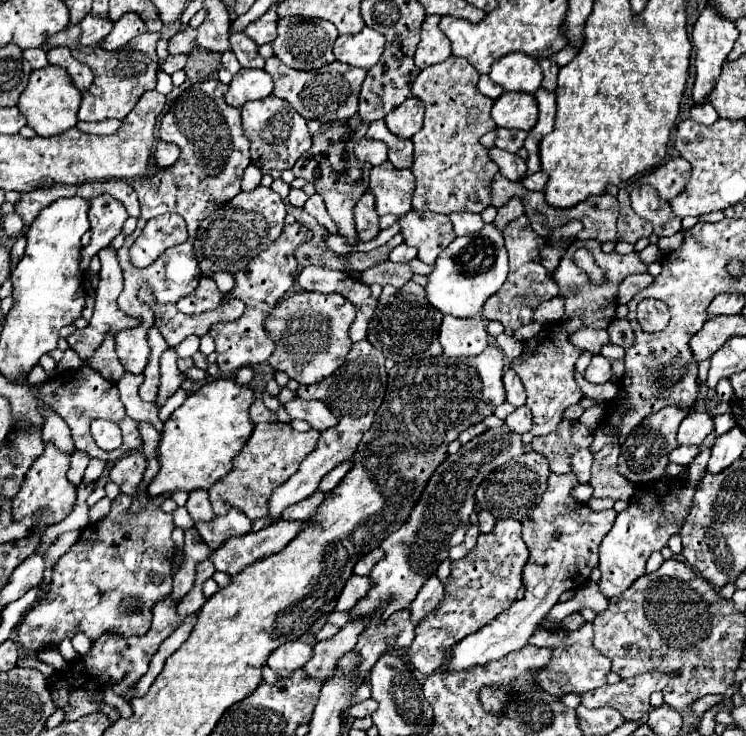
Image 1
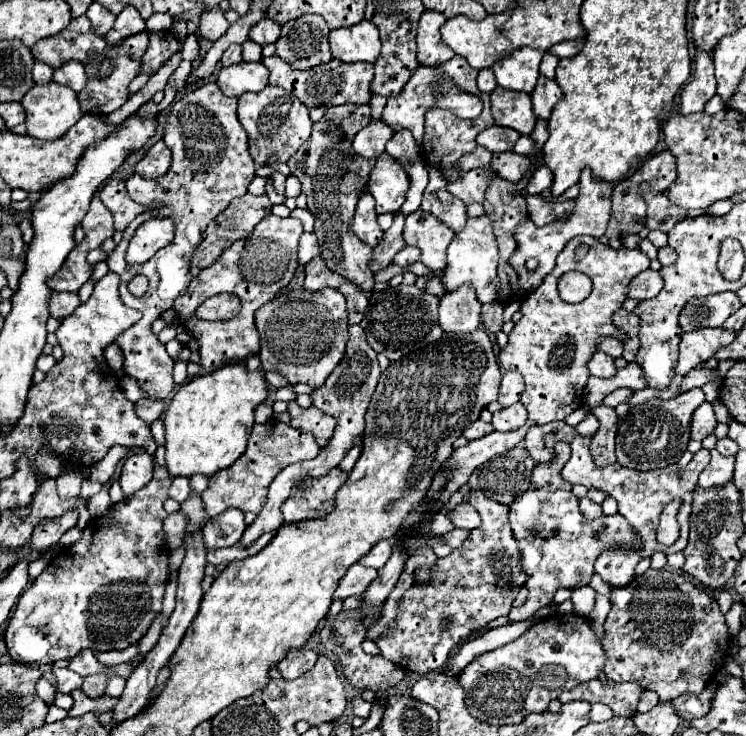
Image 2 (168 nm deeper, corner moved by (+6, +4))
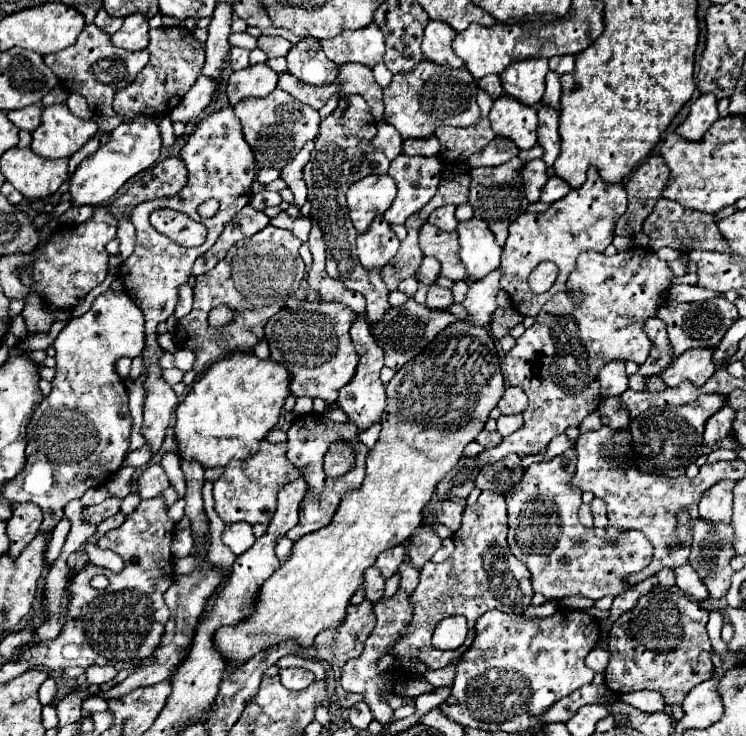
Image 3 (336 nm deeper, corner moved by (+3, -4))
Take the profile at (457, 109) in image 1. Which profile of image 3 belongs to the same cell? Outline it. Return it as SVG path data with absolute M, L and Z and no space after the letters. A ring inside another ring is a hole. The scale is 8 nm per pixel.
M477 88L477 104L481 108L481 120L479 120L479 130L469 130L469 128L451 128L451 126L439 126L435 130L437 140L441 142L441 150L437 158L445 164L465 164L467 158L487 146L495 138L495 132L491 130L489 124L489 110L493 106L493 100L485 94L483 88Z

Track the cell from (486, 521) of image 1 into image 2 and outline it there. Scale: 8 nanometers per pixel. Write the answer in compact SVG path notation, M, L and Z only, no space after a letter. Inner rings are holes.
M462 502L458 504L452 514L450 514L452 522L456 528L464 528L464 530L474 530L476 526L480 526L480 514L476 514L476 510L468 504L468 502Z

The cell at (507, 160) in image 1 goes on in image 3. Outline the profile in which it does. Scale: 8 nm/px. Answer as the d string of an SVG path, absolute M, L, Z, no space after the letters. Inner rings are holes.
M529 160L519 170L519 178L523 180L525 196L529 202L539 200L539 192L543 188L543 182L547 182L547 166L543 160Z

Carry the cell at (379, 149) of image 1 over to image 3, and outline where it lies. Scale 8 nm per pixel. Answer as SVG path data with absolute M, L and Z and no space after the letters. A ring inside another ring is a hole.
M379 122L377 124L377 136L371 140L371 146L375 150L381 150L389 160L393 160L395 156L401 154L401 134L387 122Z

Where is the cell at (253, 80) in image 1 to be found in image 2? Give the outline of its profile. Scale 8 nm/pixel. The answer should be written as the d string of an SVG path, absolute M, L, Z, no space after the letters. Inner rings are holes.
M240 62L222 68L218 86L226 96L242 96L244 92L258 92L268 84L268 68L262 62Z

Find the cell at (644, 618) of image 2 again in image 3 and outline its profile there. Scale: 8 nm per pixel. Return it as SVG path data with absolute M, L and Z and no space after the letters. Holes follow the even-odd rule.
M657 586L649 594L641 596L633 610L621 614L615 624L611 626L609 634L609 664L607 664L607 678L605 684L615 694L625 694L633 690L655 690L663 696L665 704L683 704L687 692L709 680L713 676L713 662L711 662L711 642L705 630L707 624L707 610L701 608L695 600L681 594L675 588Z

